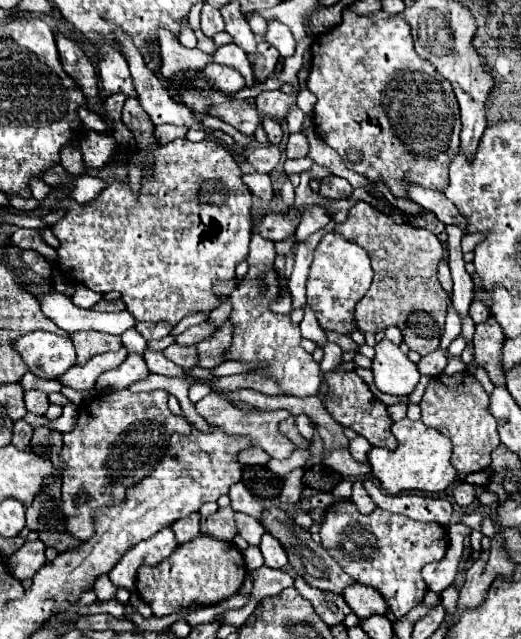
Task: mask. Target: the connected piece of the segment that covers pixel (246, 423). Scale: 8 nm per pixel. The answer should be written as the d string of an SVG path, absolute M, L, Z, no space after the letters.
M210 392L206 398L202 398L196 404L198 414L214 428L222 430L228 436L234 438L248 438L250 442L254 442L254 446L266 450L272 458L288 458L292 454L294 448L288 448L288 444L276 440L276 424L280 424L280 420L288 418L290 414L286 410L276 410L276 412L248 412L248 410L240 410L234 404L230 404L228 400L224 400L222 396L218 396L216 392Z

